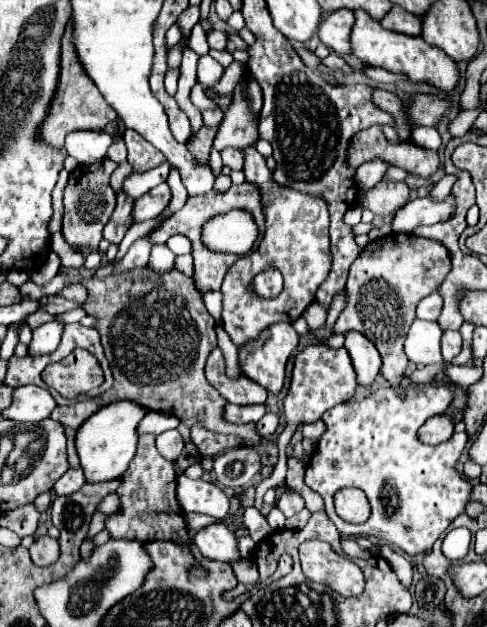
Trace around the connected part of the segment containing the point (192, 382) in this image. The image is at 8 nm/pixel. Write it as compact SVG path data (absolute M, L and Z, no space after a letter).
M137 269L127 271L127 275L109 275L105 279L77 275L77 281L89 291L87 303L83 307L89 315L99 319L97 331L101 335L105 357L111 363L115 383L109 391L95 399L63 405L51 413L51 419L63 423L65 427L71 467L79 467L79 457L73 445L81 423L101 407L117 401L135 401L147 411L173 413L187 427L203 421L211 431L233 433L243 437L245 445L259 445L257 435L253 435L257 433L253 423L235 425L223 419L227 399L217 395L217 391L205 379L203 367L207 355L217 347L215 319L205 309L201 293L191 277L177 269L165 275L149 273L149 269Z

